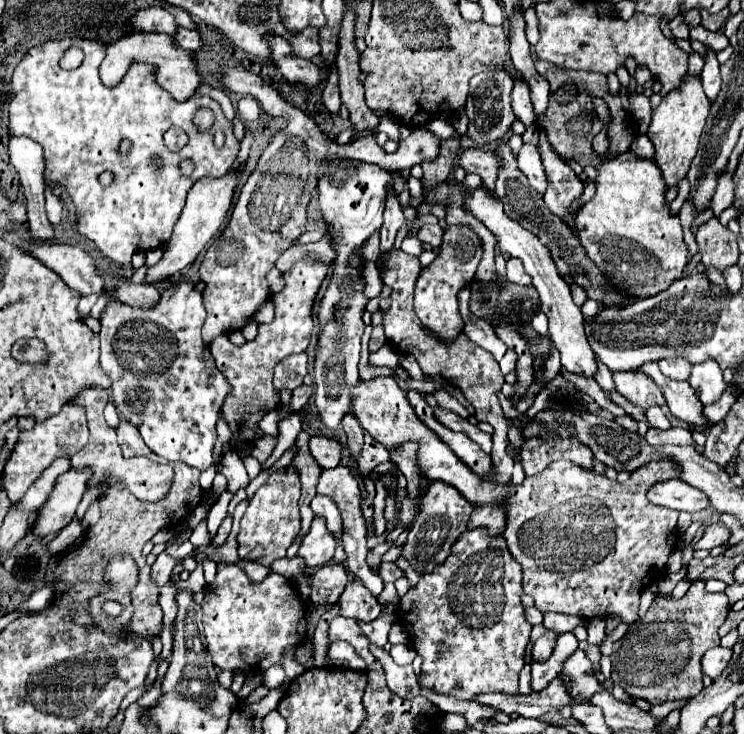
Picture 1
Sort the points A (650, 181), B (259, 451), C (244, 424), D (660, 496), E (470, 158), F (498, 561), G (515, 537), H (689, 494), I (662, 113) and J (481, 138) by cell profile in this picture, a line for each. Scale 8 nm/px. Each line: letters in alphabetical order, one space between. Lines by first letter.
A
B
C
D H
E
F
G
I
J

